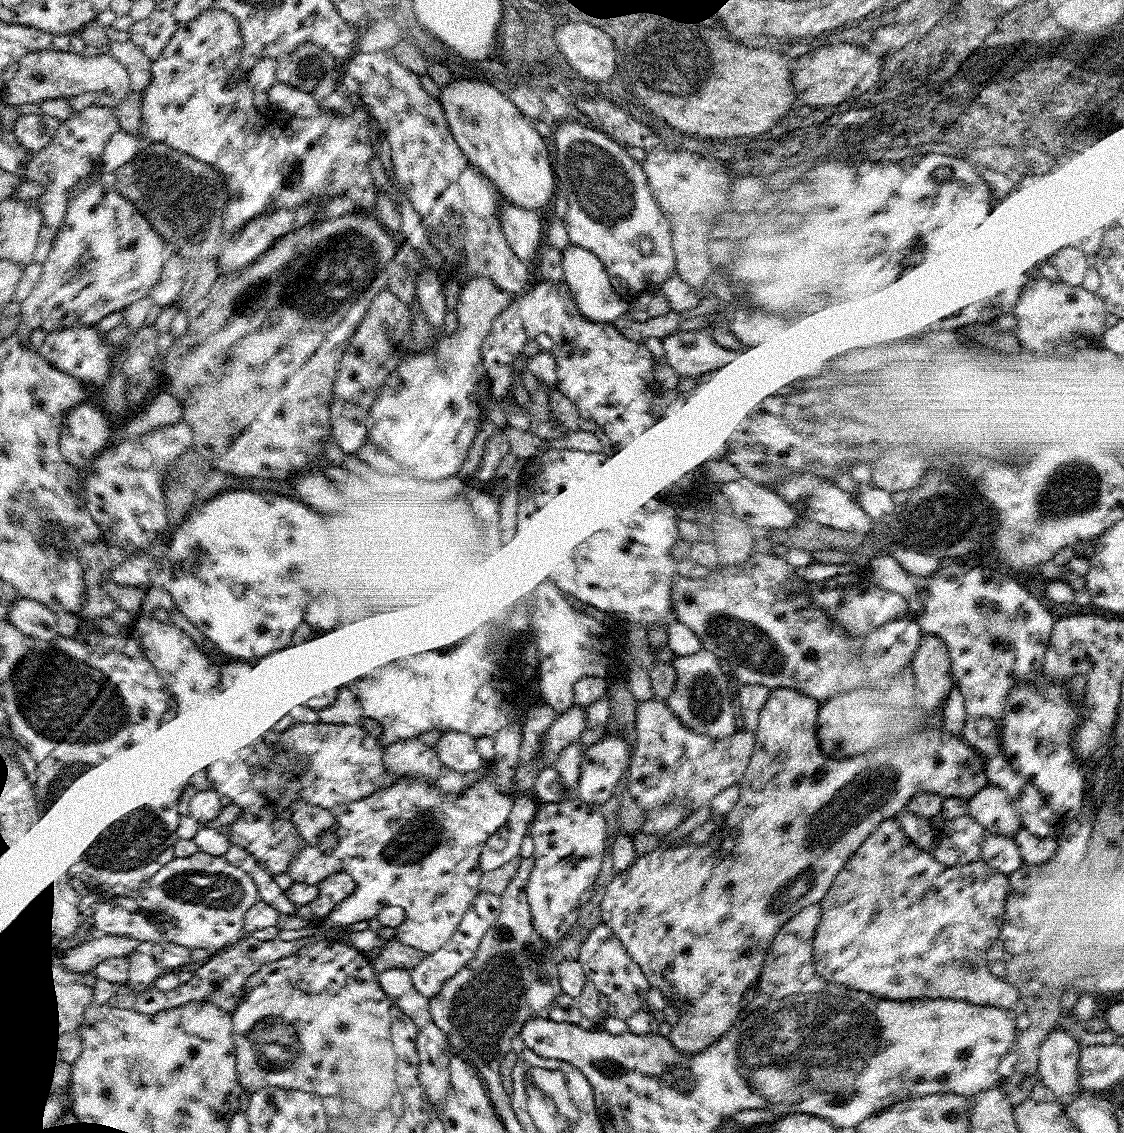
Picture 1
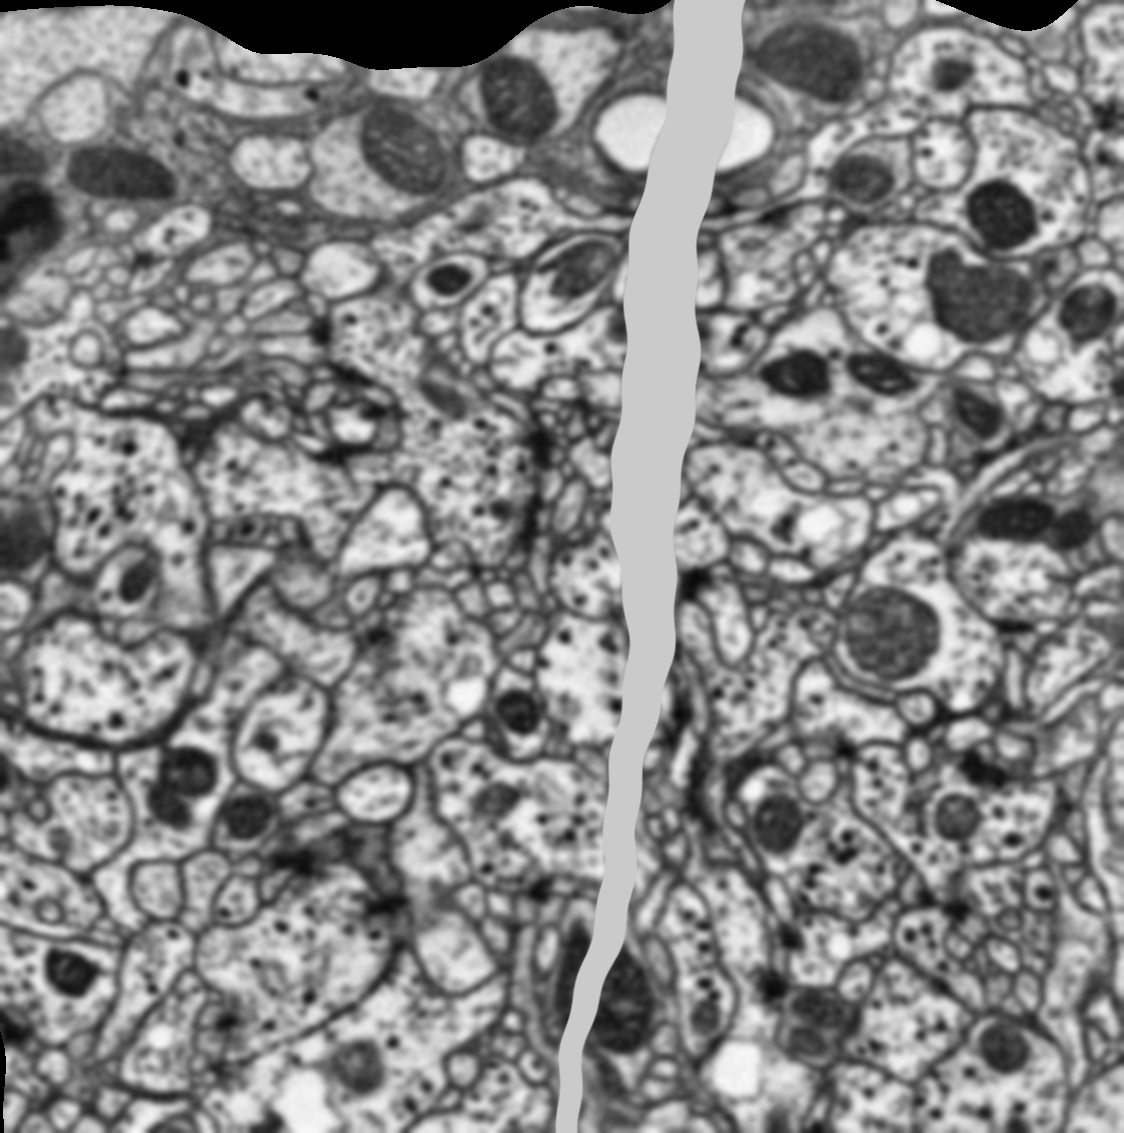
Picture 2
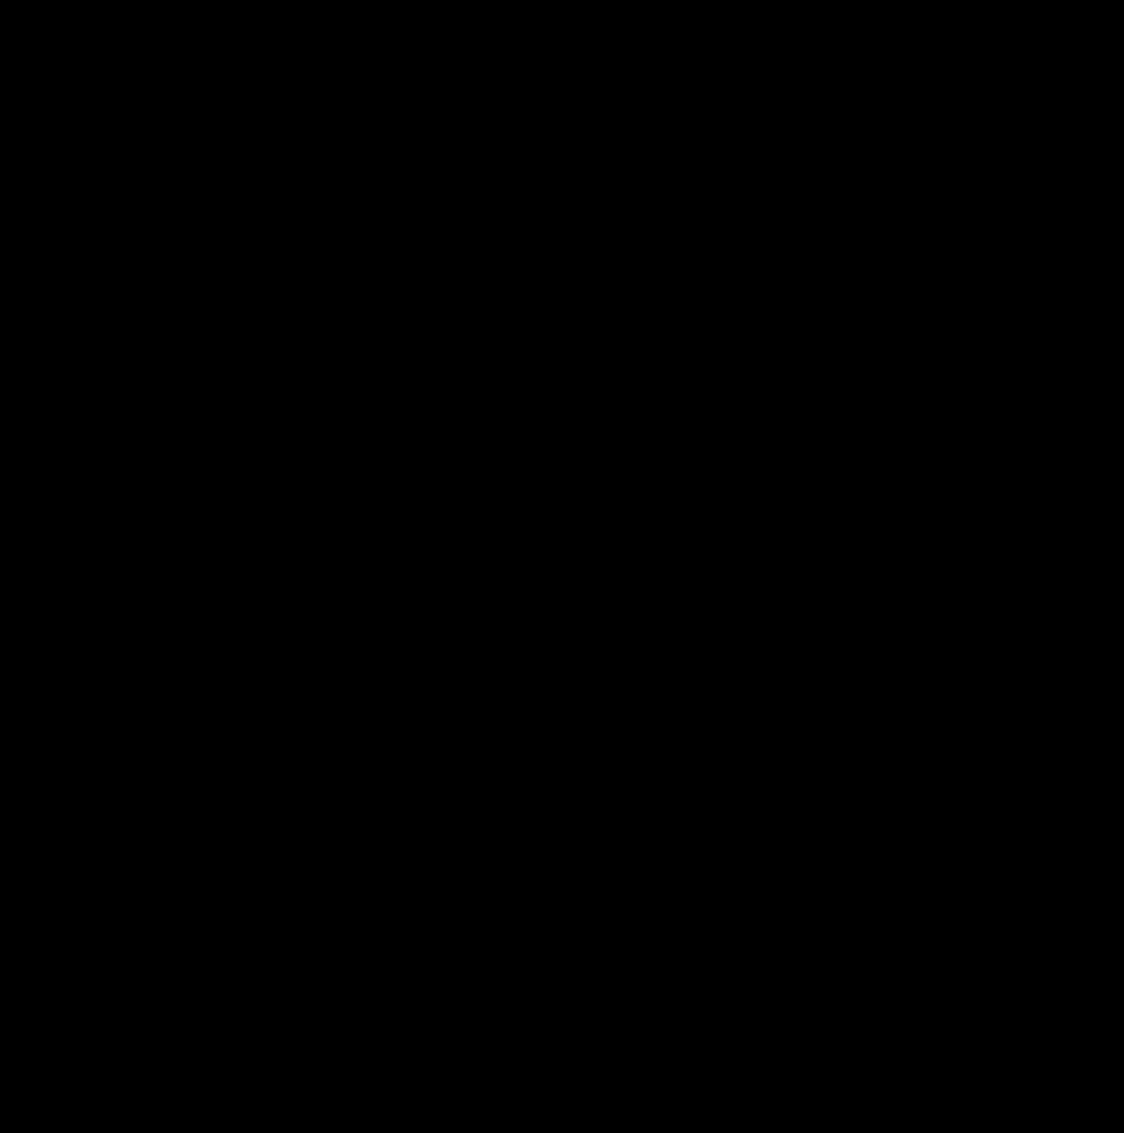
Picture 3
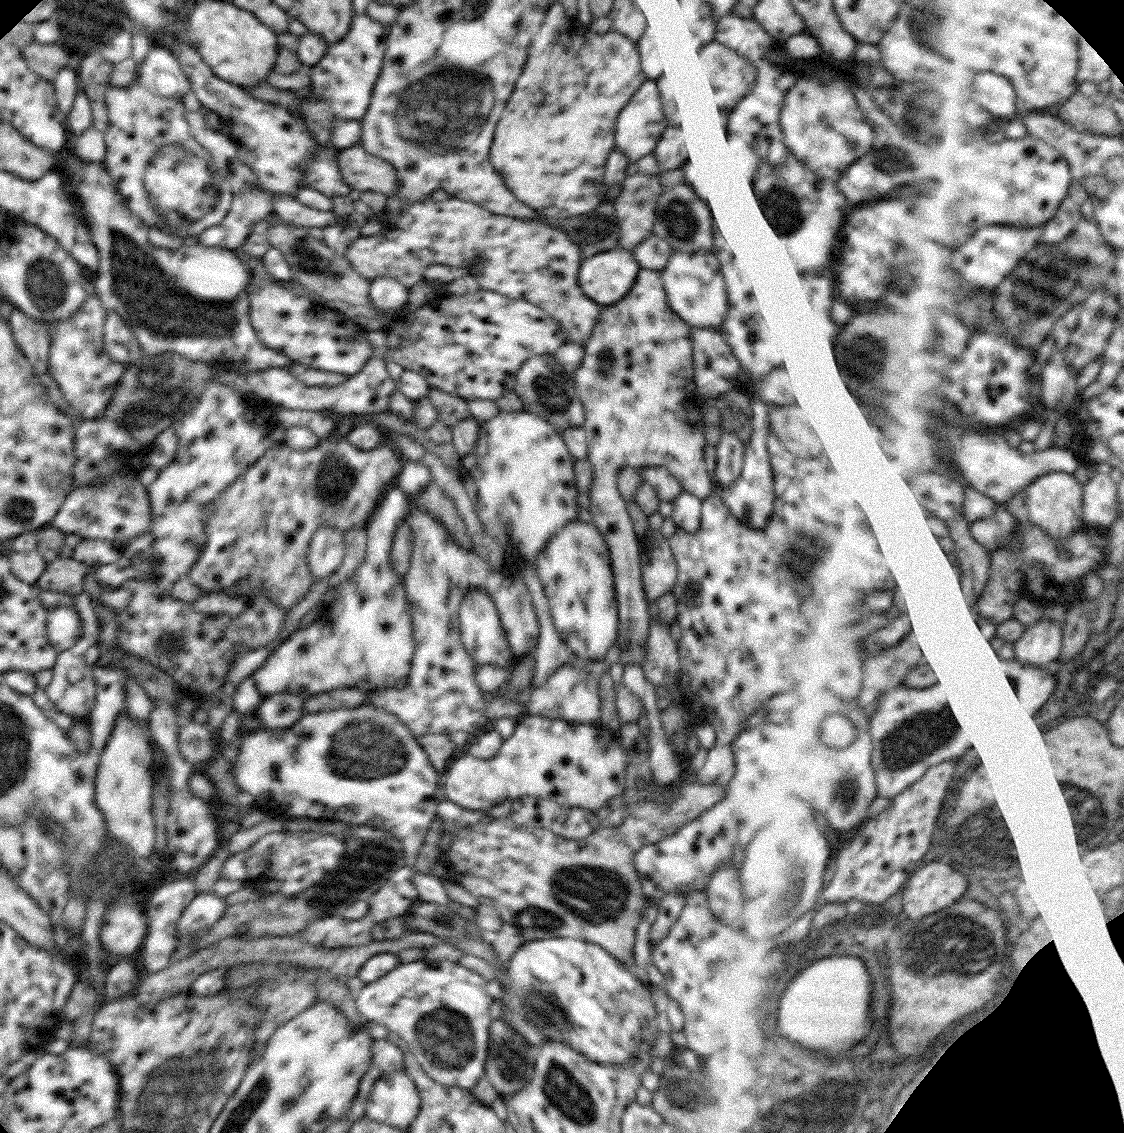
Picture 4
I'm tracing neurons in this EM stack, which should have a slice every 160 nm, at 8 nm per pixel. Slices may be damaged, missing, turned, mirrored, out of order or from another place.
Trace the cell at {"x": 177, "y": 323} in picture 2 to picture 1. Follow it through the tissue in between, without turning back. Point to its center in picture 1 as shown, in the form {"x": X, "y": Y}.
{"x": 1069, "y": 261}

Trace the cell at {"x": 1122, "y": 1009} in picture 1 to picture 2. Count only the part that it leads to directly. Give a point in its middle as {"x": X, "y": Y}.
{"x": 54, "y": 1065}

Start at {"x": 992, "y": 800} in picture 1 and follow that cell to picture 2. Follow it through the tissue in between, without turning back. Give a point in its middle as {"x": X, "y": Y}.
{"x": 157, "y": 892}

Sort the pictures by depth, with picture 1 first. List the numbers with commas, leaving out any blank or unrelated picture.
1, 4, 2

